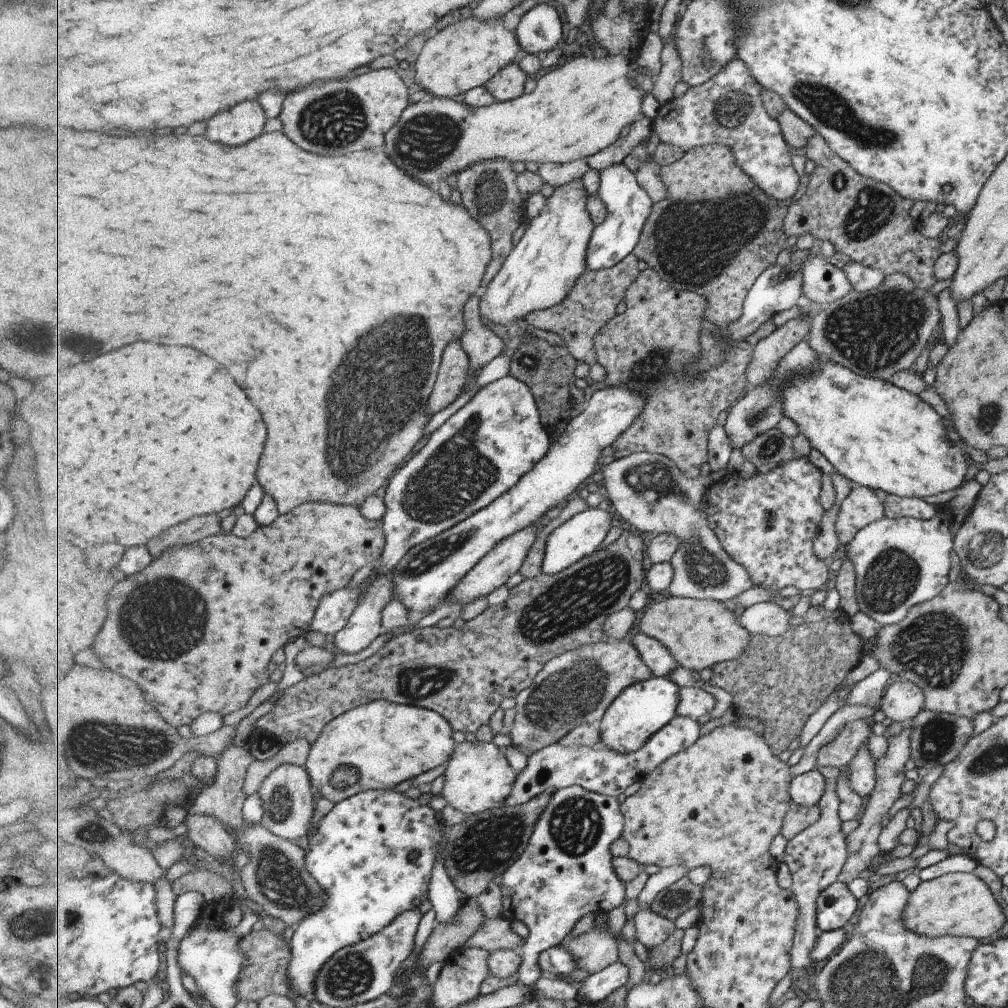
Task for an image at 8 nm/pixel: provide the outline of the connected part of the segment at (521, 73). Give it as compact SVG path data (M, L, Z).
M519 62L510 63L504 67L487 87L491 89L498 101L509 101L524 95L528 82L528 69Z

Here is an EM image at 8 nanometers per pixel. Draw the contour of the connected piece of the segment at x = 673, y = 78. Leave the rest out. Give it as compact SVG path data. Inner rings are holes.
M674 32L672 40L668 44L664 44L662 70L654 79L653 89L651 90L652 95L660 103L661 107L674 99L674 88L683 78L682 65L681 53L677 48L677 37Z

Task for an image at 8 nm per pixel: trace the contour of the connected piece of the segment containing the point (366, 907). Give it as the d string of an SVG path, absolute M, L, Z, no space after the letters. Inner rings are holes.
M394 789L363 792L346 799L336 804L318 824L318 828L310 834L307 865L325 886L327 904L320 913L298 924L293 936L289 976L296 997L316 998L319 974L334 956L342 949L378 935L398 916L419 907L428 892L430 898L431 876L439 862L439 852L444 848L443 842L448 839L444 829L440 812L436 813L418 799L412 800Z

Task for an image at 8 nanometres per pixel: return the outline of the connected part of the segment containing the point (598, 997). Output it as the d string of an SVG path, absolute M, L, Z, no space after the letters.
M624 960L618 961L612 966L606 967L601 973L588 977L583 983L580 984L578 1000L584 1004L596 1004L604 1000L616 992L622 986L630 986L633 980L630 978L632 975L632 966L628 965Z

